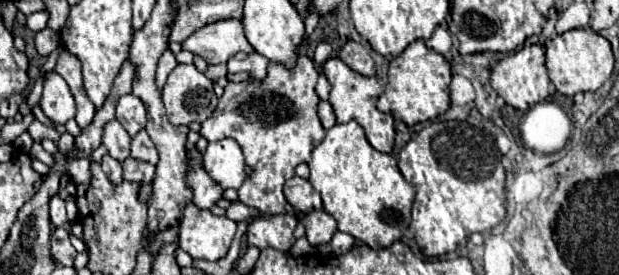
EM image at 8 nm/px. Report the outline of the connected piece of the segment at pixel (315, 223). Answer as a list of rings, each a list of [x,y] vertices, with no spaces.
[[[311,210],[301,216],[301,222],[305,224],[307,240],[313,246],[329,242],[331,236],[337,232],[337,222],[325,210]]]

